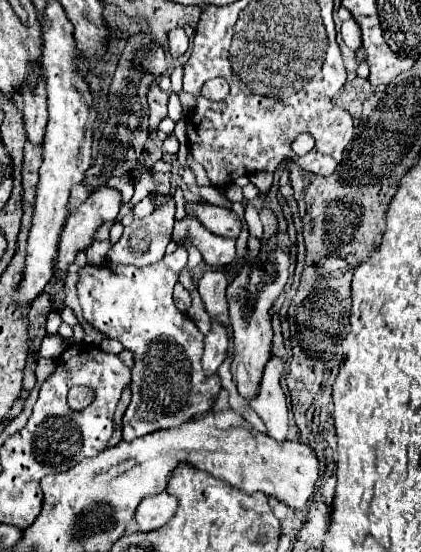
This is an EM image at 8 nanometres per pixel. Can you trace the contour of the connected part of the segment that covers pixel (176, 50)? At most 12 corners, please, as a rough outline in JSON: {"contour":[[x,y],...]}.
{"contour":[[183,28],[171,30],[167,46],[173,56],[183,56],[189,48]]}

